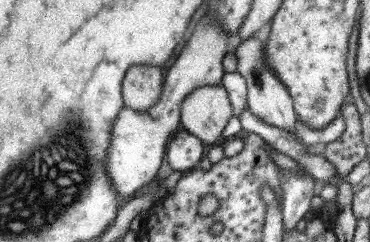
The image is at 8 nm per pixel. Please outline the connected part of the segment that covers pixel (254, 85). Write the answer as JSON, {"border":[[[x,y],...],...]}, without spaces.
{"border":[[[263,27],[259,32],[249,35],[245,41],[241,41],[235,48],[235,58],[237,58],[237,67],[235,72],[244,78],[246,82],[246,112],[251,111],[253,115],[257,115],[259,119],[293,133],[293,137],[298,139],[295,133],[296,114],[294,113],[291,97],[285,89],[285,85],[279,82],[279,77],[275,77],[275,73],[269,69],[269,65],[265,63],[265,57],[262,52],[262,42],[268,33],[268,28]]]}

